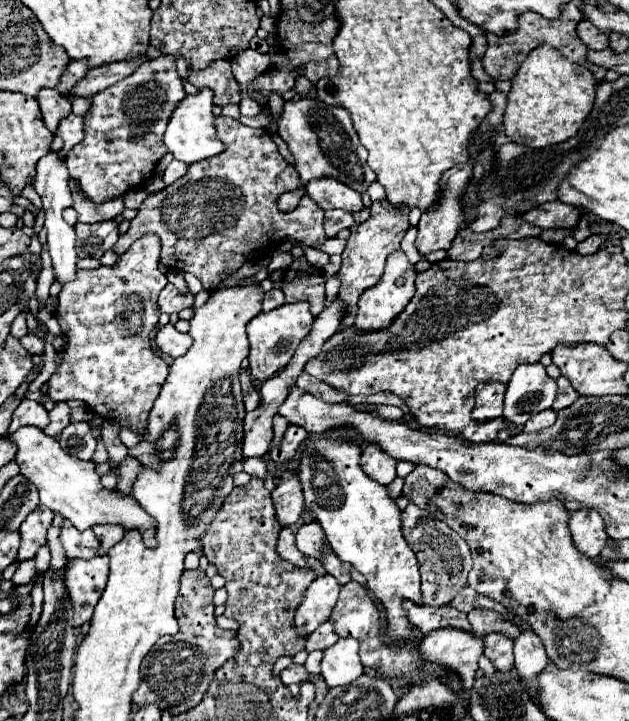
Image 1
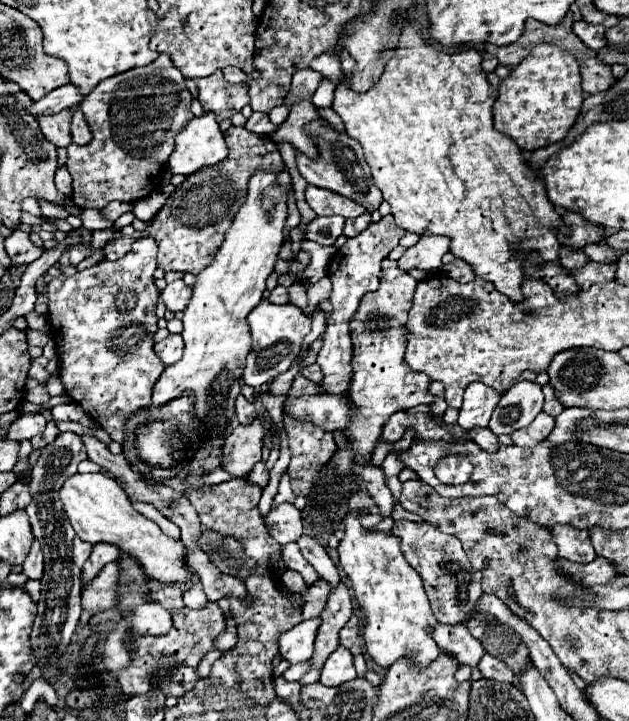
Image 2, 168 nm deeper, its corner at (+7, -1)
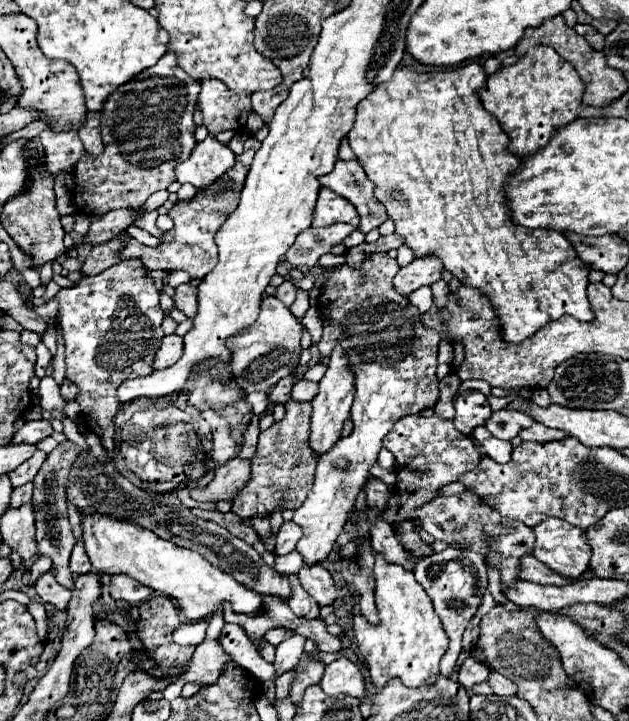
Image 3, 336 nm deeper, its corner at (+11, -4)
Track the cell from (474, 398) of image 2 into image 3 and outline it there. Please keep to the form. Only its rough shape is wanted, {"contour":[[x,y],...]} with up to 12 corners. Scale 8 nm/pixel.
{"contour":[[479,390],[461,392],[453,424],[469,436],[493,410]]}

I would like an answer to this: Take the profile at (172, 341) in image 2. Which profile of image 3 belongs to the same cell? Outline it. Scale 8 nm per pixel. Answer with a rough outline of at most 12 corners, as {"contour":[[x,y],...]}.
{"contour":[[165,336],[157,354],[155,370],[173,366],[183,352],[181,338]]}

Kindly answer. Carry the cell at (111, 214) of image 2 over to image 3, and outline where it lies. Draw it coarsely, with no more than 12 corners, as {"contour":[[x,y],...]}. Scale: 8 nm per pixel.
{"contour":[[157,210],[135,216],[133,226],[159,238],[163,232],[155,228]]}

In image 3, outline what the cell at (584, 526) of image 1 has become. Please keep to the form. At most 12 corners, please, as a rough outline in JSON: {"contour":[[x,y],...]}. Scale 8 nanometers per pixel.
{"contour":[[561,518],[533,528],[533,556],[557,574],[589,568],[583,530]]}

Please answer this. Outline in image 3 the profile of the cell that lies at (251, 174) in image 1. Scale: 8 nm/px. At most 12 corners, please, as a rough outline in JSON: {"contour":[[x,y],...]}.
{"contour":[[261,142],[191,200],[167,212],[175,226],[155,248],[126,231],[119,258],[149,270],[205,276],[217,264],[213,236],[237,208]]}

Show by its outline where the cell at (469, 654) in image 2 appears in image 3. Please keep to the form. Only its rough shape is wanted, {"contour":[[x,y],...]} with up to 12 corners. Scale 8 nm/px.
{"contour":[[471,652],[459,666],[465,688],[485,682],[489,668]]}

